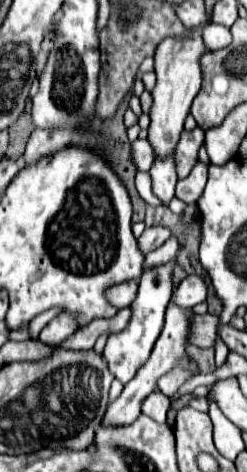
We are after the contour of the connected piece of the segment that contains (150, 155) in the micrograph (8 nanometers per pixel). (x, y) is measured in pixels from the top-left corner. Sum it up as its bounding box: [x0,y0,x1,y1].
[131,138,155,172]

